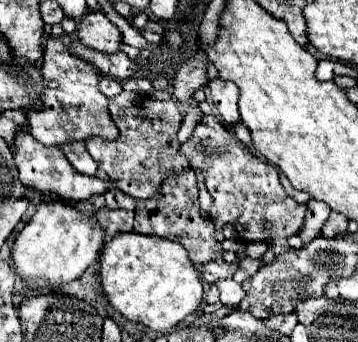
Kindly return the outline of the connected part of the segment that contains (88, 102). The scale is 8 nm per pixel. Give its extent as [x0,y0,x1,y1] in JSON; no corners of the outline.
[28,38,118,146]

